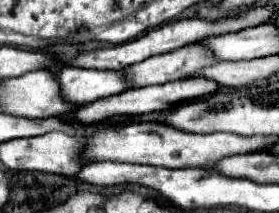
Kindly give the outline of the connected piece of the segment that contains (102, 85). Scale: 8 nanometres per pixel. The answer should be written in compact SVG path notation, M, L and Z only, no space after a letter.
M63 67L57 75L57 83L61 87L63 101L71 105L89 103L93 99L117 95L129 89L129 85L123 83L119 71L97 71L77 67Z

